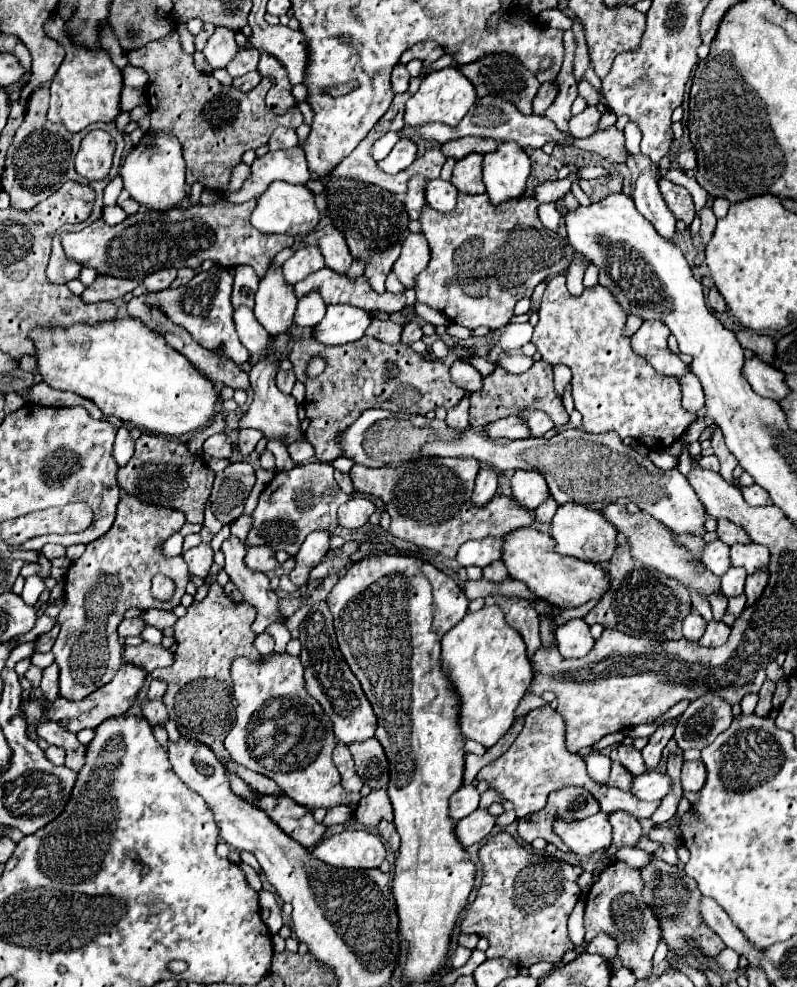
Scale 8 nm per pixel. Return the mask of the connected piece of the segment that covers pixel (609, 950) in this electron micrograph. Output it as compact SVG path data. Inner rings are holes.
M601 932L586 946L585 952L591 954L598 953L607 960L613 959L617 955L616 941L605 932Z

